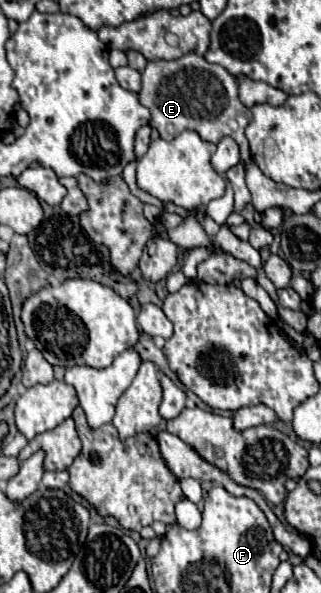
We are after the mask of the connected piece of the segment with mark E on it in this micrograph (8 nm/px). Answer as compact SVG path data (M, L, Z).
M187 53L171 61L147 61L141 77L143 87L139 91L139 101L151 111L151 127L157 127L163 139L173 139L187 129L197 131L211 143L219 143L229 135L241 147L241 161L253 161L249 143L243 135L243 129L251 121L251 111L239 101L237 79L227 69L209 63L203 55Z

